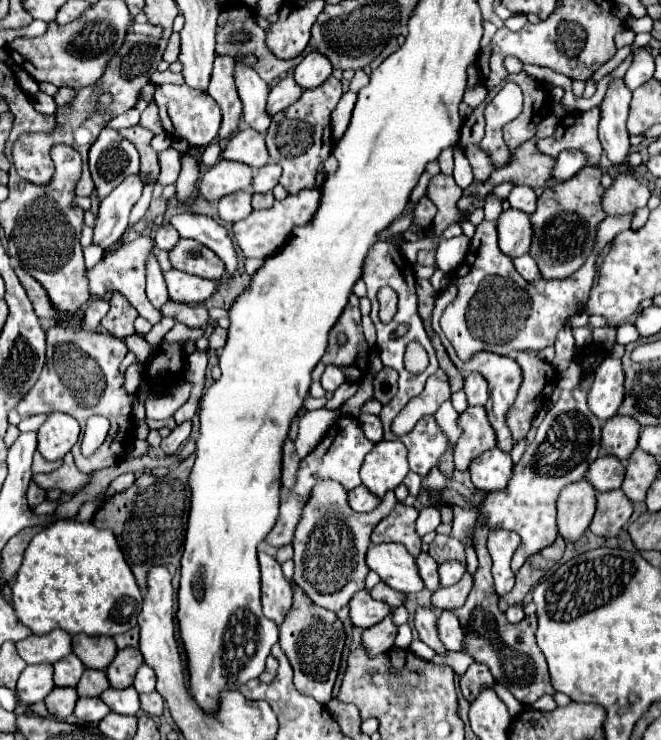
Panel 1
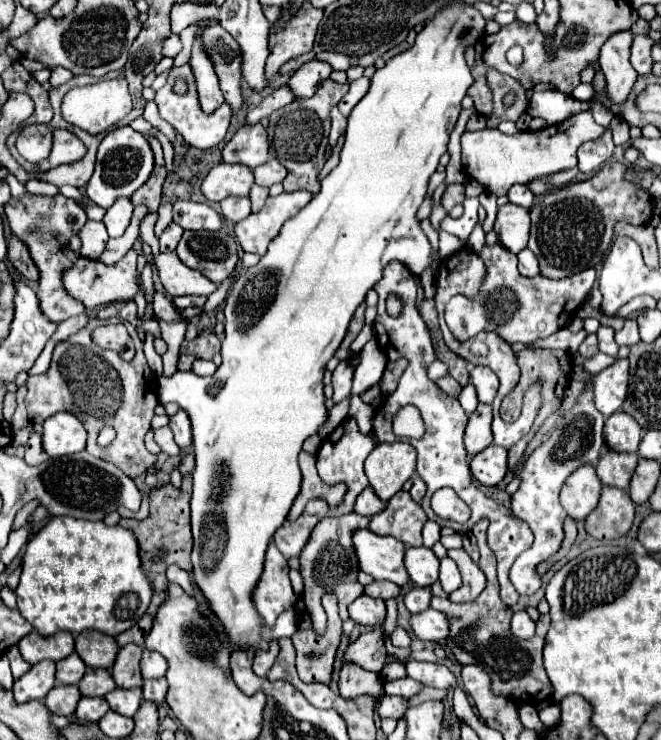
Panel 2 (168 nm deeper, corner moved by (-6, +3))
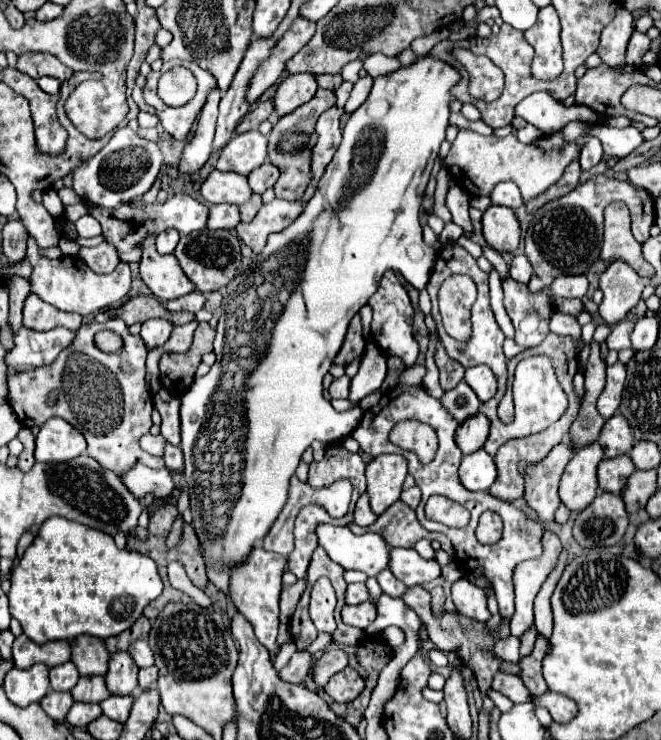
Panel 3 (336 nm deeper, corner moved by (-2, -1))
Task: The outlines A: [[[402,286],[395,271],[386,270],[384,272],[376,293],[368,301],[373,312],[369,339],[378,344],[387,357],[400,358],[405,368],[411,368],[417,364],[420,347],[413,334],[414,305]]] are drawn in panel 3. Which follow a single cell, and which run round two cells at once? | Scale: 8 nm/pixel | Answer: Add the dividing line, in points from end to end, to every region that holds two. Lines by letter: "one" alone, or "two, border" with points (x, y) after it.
A: one

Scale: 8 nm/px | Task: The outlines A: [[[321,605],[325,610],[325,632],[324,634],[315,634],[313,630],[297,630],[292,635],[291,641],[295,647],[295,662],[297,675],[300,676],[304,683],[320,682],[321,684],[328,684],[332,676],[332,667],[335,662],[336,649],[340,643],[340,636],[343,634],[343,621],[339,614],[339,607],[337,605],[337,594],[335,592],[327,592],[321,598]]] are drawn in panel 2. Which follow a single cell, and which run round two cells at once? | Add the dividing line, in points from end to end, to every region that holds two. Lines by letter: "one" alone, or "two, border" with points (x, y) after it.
A: one

